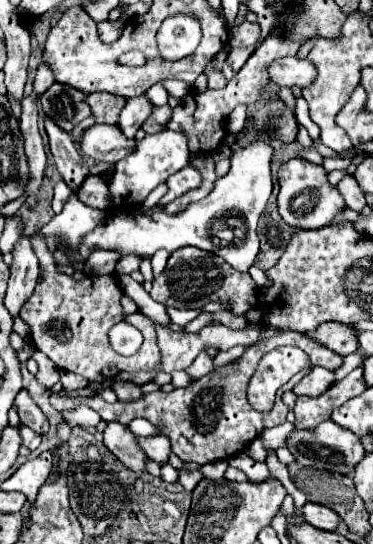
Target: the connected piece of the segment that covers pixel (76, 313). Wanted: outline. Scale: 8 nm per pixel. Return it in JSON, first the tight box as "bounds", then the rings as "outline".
{"bounds":[20,234,162,380],"outline":[[[36,234],[32,238],[32,248],[40,260],[42,280],[36,284],[34,294],[24,302],[20,318],[30,326],[30,336],[36,350],[44,352],[58,368],[76,372],[86,380],[114,378],[122,370],[130,374],[160,370],[162,352],[156,342],[156,332],[150,318],[146,318],[142,312],[126,316],[126,322],[134,324],[144,336],[144,344],[138,350],[138,354],[134,354],[134,358],[124,358],[118,352],[114,352],[108,340],[110,328],[124,318],[120,306],[120,298],[124,292],[120,284],[114,280],[114,276],[108,274],[108,276],[88,276],[84,280],[74,280],[72,276],[62,274],[54,268],[56,266],[54,256],[42,234]]]}

